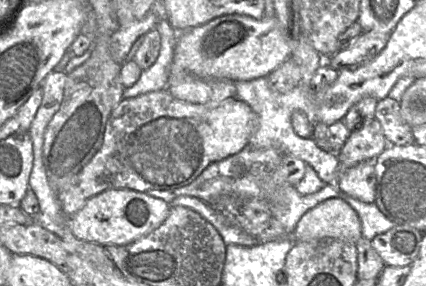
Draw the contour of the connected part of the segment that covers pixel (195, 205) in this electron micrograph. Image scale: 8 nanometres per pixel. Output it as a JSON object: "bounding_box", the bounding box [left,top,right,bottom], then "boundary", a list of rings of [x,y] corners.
{"bounding_box":[169,196,270,246],"boundary":[[[179,196],[177,198],[175,198],[171,203],[169,203],[171,206],[182,206],[182,207],[186,207],[188,209],[191,209],[192,211],[196,212],[197,214],[199,214],[202,218],[204,218],[208,223],[210,223],[215,229],[216,231],[219,233],[219,235],[221,236],[221,238],[223,239],[224,243],[226,245],[230,245],[230,244],[236,244],[236,245],[241,245],[241,246],[255,246],[258,244],[266,244],[266,243],[270,243],[270,242],[265,242],[265,243],[259,243],[256,239],[254,239],[252,236],[250,236],[249,234],[245,233],[243,230],[241,230],[240,228],[230,224],[229,222],[227,222],[225,220],[225,218],[219,214],[217,211],[215,211],[209,204],[205,203],[204,201],[202,201],[199,198],[196,197],[191,197],[191,196]]]}

